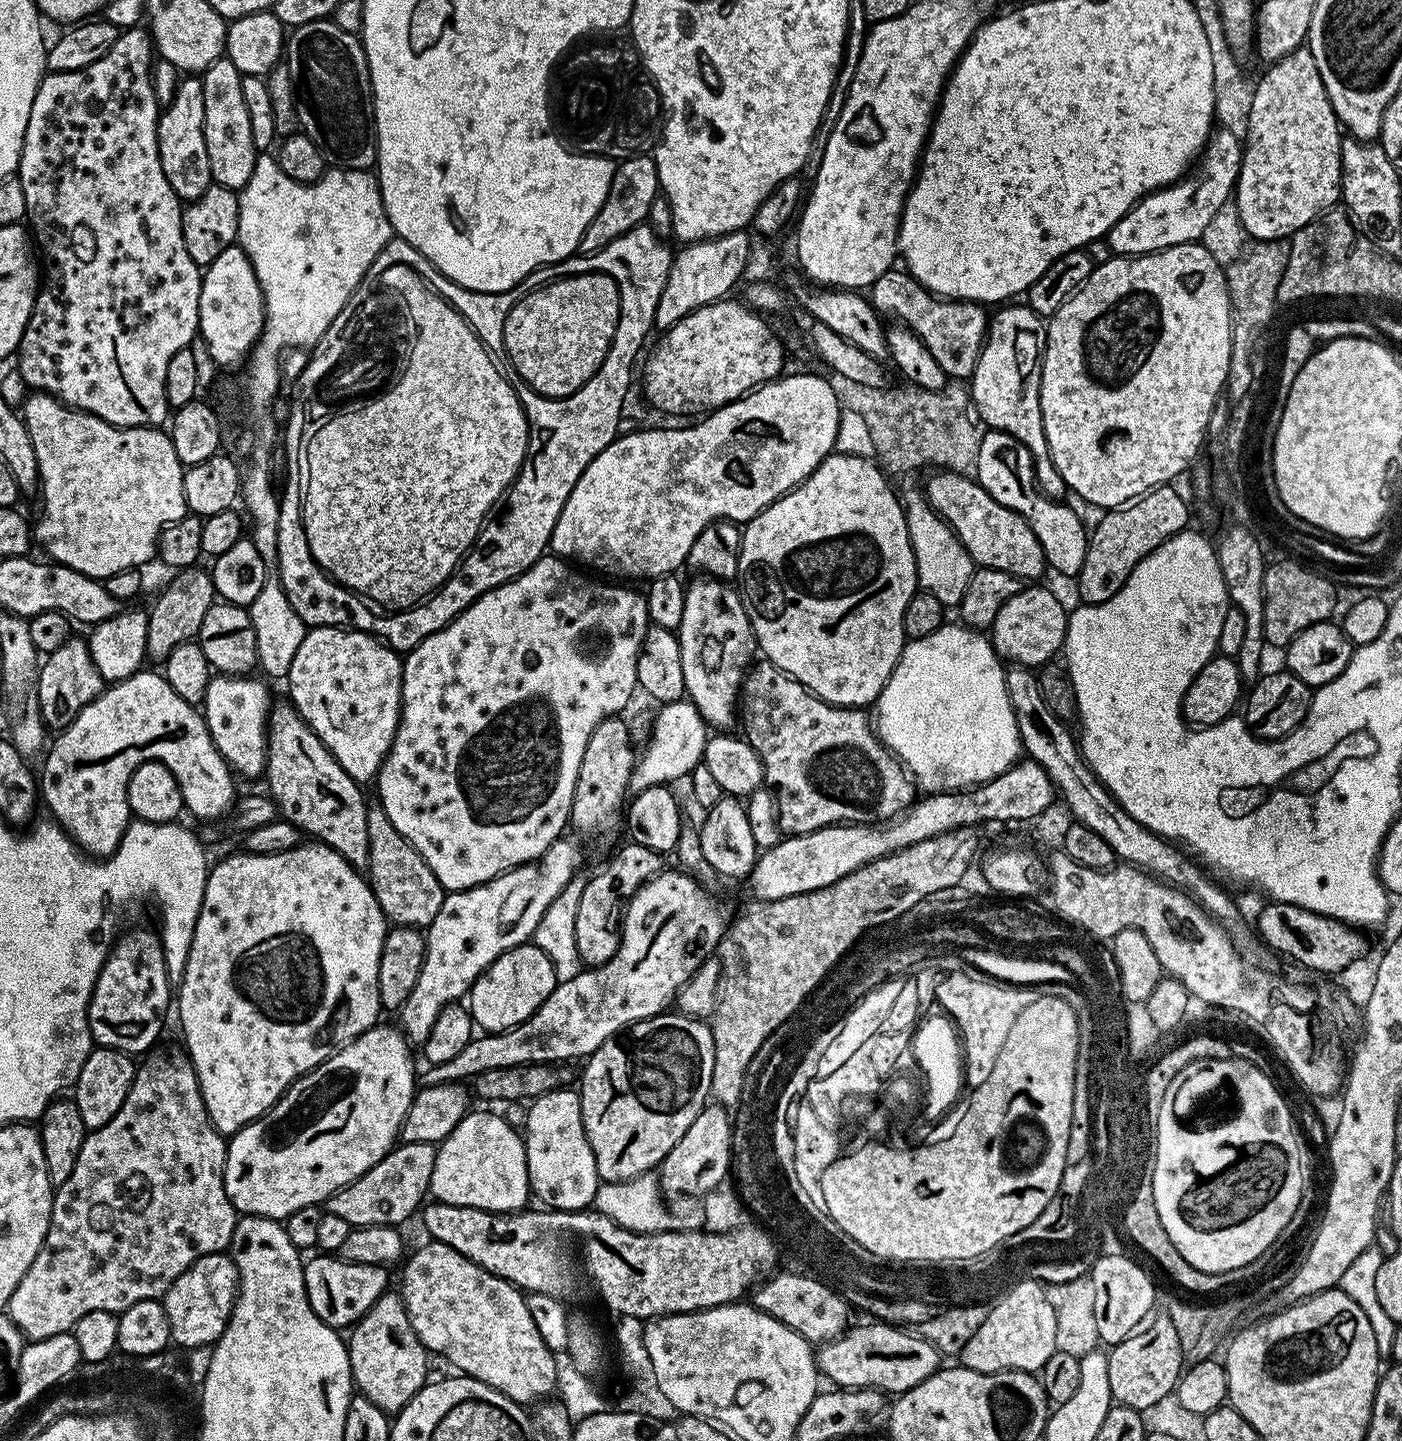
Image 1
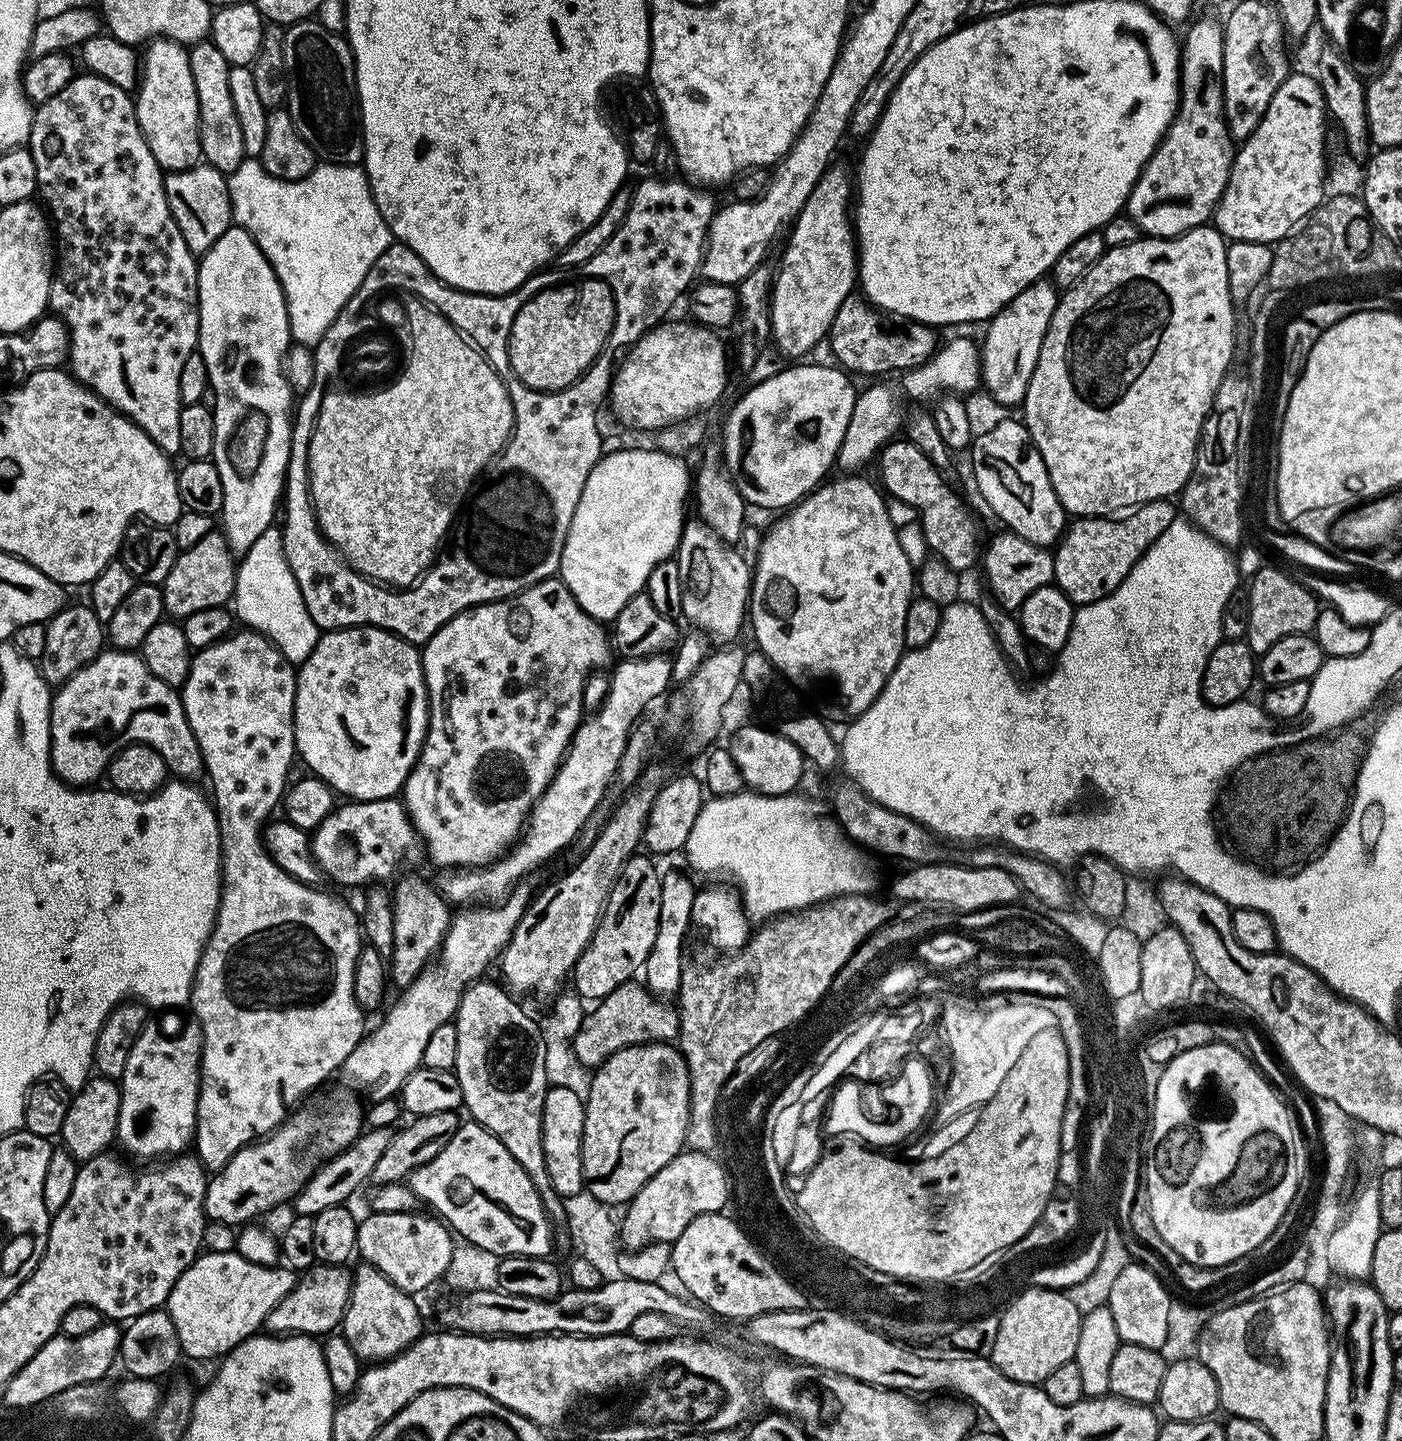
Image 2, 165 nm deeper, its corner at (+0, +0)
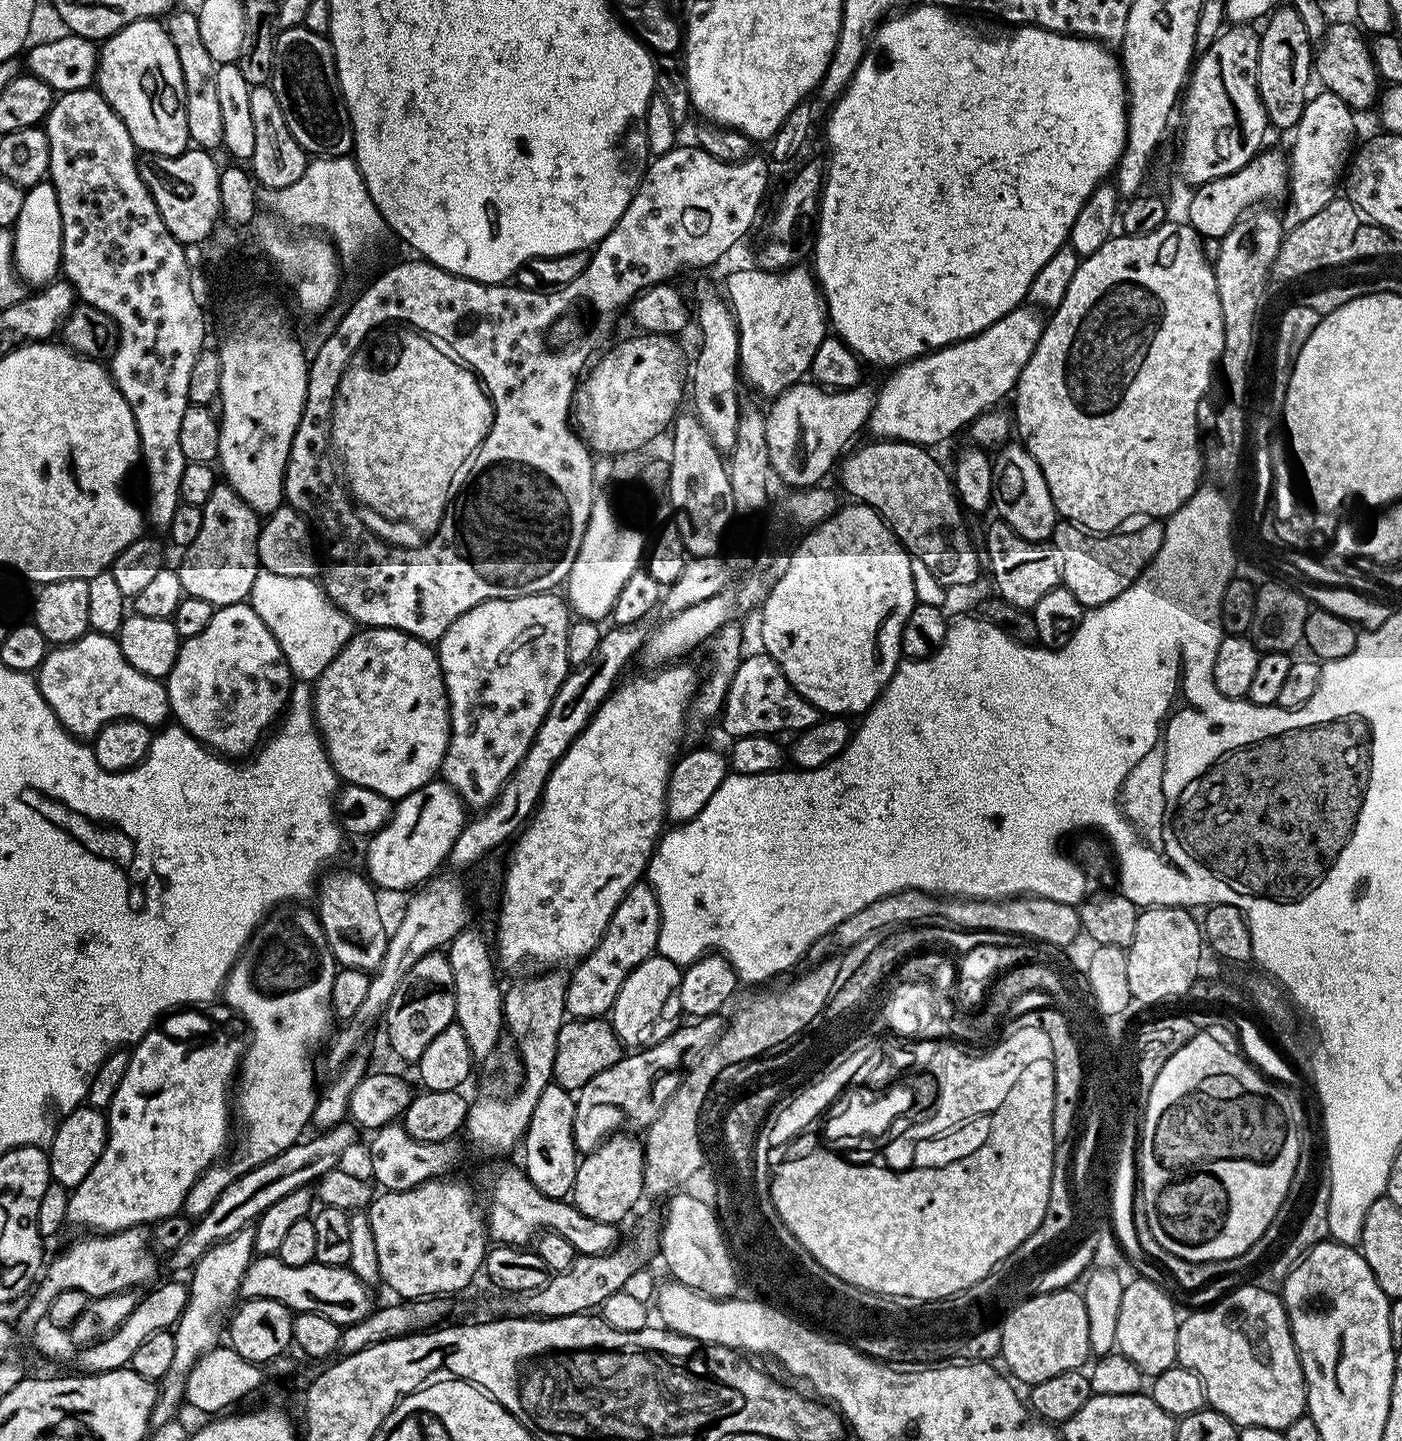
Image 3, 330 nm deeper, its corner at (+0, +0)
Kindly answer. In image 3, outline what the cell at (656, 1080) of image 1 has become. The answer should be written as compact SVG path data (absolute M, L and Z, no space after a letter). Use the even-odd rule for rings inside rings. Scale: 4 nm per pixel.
M617 1134L598 1145L594 1151L587 1153L577 1163L570 1200L571 1203L576 1205L579 1212L586 1214L586 1218L594 1218L603 1224L619 1225L620 1220L627 1218L628 1211L639 1200L642 1200L644 1196L644 1145L639 1139L635 1140L632 1136L635 1135Z

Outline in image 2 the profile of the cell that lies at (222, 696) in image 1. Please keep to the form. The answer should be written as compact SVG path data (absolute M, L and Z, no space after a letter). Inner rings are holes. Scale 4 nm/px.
M239 630L233 631L231 634L224 637L216 644L211 644L208 648L199 649L192 657L192 665L188 671L188 681L184 683L181 687L181 700L183 702L184 713L187 716L187 721L190 722L191 732L195 736L195 741L198 742L199 752L203 756L205 775L209 776L212 788L216 791L216 796L214 795L214 807L216 810L216 815L220 818L220 878L222 881L222 887L220 889L220 909L216 915L216 925L212 927L212 933L210 938L204 944L204 953L200 959L200 965L196 971L196 979L192 982L192 998L190 1001L190 1009L194 1015L195 1023L200 1026L200 1033L204 1039L204 1046L200 1050L200 1097L198 1098L198 1110L196 1111L196 1134L194 1137L194 1152L195 1155L200 1157L200 1160L204 1164L205 1169L208 1170L219 1170L225 1168L230 1162L230 1158L238 1150L242 1150L248 1144L255 1144L257 1140L264 1139L268 1133L279 1128L281 1124L284 1123L286 1117L289 1115L290 1110L295 1109L297 1105L301 1103L300 1100L303 1098L307 1092L312 1092L316 1087L319 1086L323 1080L328 1080L331 1076L334 1076L334 1073L340 1069L340 1067L346 1062L346 1058L350 1058L352 1051L360 1044L360 1041L364 1039L366 1035L366 1027L364 1028L363 1020L366 1019L365 1013L358 1006L358 1002L354 998L354 970L356 969L356 963L358 962L358 954L360 953L362 947L362 924L358 919L357 913L356 916L352 913L352 908L348 904L343 904L336 896L331 896L328 892L323 892L323 887L313 886L310 884L304 884L300 880L295 880L292 875L290 875L286 870L282 870L278 867L270 858L270 854L264 849L264 842L262 839L262 820L258 818L258 806L264 804L274 804L276 805L283 799L283 796L288 788L288 772L292 768L292 762L296 760L296 739L293 734L293 712L294 712L294 702L296 701L296 673L295 667L285 658L283 653L279 651L267 639L265 636L261 636L260 633L251 630Z

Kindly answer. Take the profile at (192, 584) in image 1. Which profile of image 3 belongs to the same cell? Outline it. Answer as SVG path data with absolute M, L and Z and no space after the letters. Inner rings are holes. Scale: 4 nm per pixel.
M217 483L214 494L206 498L202 508L202 531L198 533L198 538L194 538L194 542L190 542L188 548L183 549L181 556L184 557L181 558L180 564L178 563L184 595L202 598L202 602L210 602L213 609L245 603L251 594L251 587L254 586L255 576L261 570L256 545L260 537L261 523L261 517L228 483Z

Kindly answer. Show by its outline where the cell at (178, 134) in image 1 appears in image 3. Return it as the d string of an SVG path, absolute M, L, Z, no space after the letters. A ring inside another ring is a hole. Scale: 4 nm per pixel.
M159 19L135 20L127 24L115 36L109 36L107 40L103 41L98 48L98 63L94 84L106 98L108 105L118 114L118 118L122 118L130 138L136 143L137 149L141 153L152 152L155 156L177 156L188 151L190 141L188 139L188 127L186 126L186 98L184 97L184 83L182 82L182 65L178 62L178 50L174 50L174 42L170 42L167 27Z

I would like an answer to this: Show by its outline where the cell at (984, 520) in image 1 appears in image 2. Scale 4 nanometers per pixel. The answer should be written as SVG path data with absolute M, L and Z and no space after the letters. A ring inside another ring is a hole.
M897 438L880 453L879 464L879 483L883 491L891 499L901 500L916 508L919 527L924 527L924 540L936 551L933 553L939 560L946 562L946 566L950 566L958 574L964 574L967 568L972 568L975 564L977 567L982 556L980 528L976 525L971 510L964 505L963 498L955 492L956 488L943 479L930 458L911 441Z

